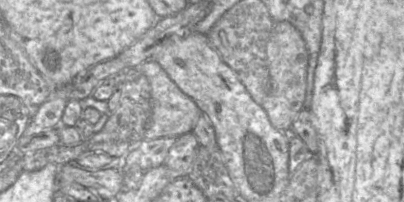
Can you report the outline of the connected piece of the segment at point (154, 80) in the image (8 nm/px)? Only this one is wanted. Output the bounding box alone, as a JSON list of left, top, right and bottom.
[138,59,201,139]

